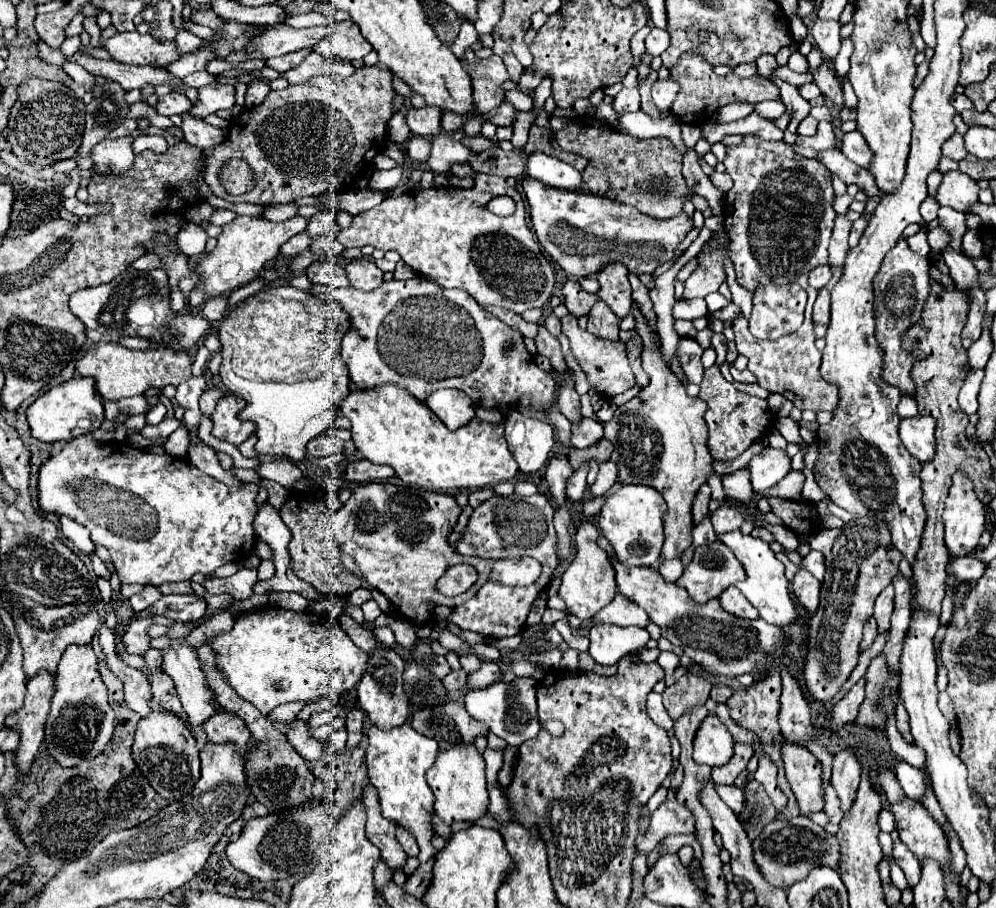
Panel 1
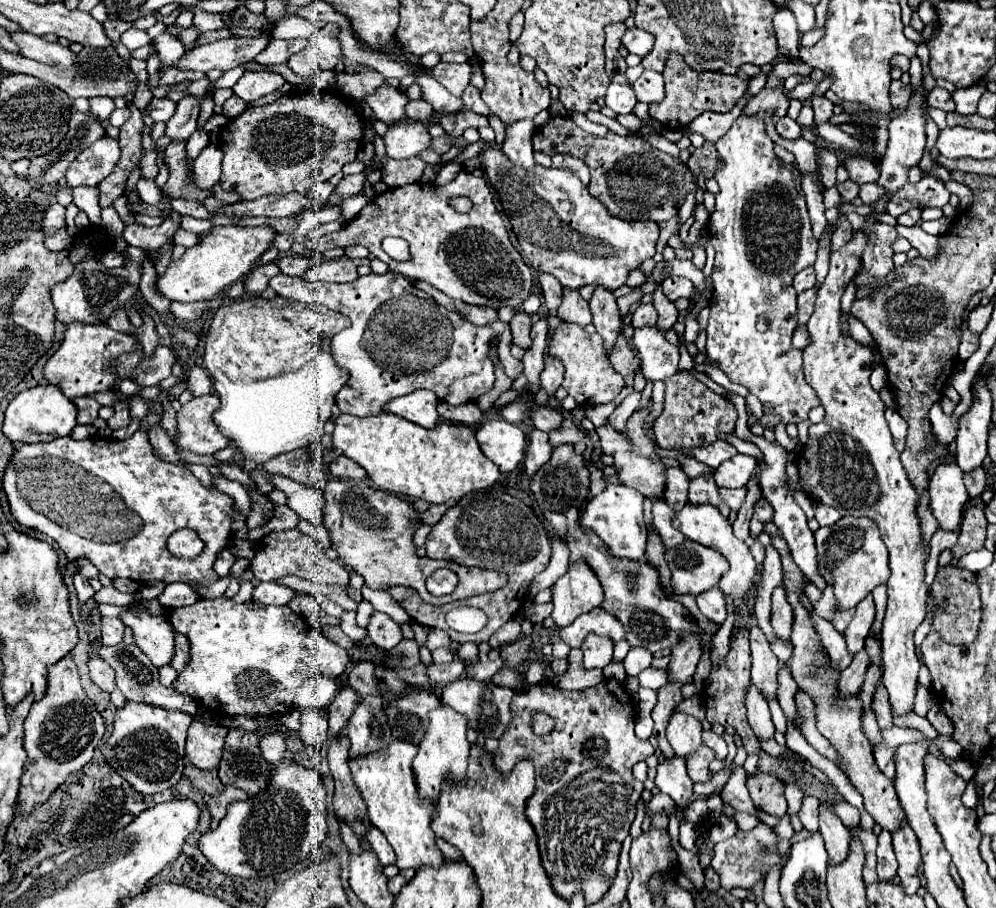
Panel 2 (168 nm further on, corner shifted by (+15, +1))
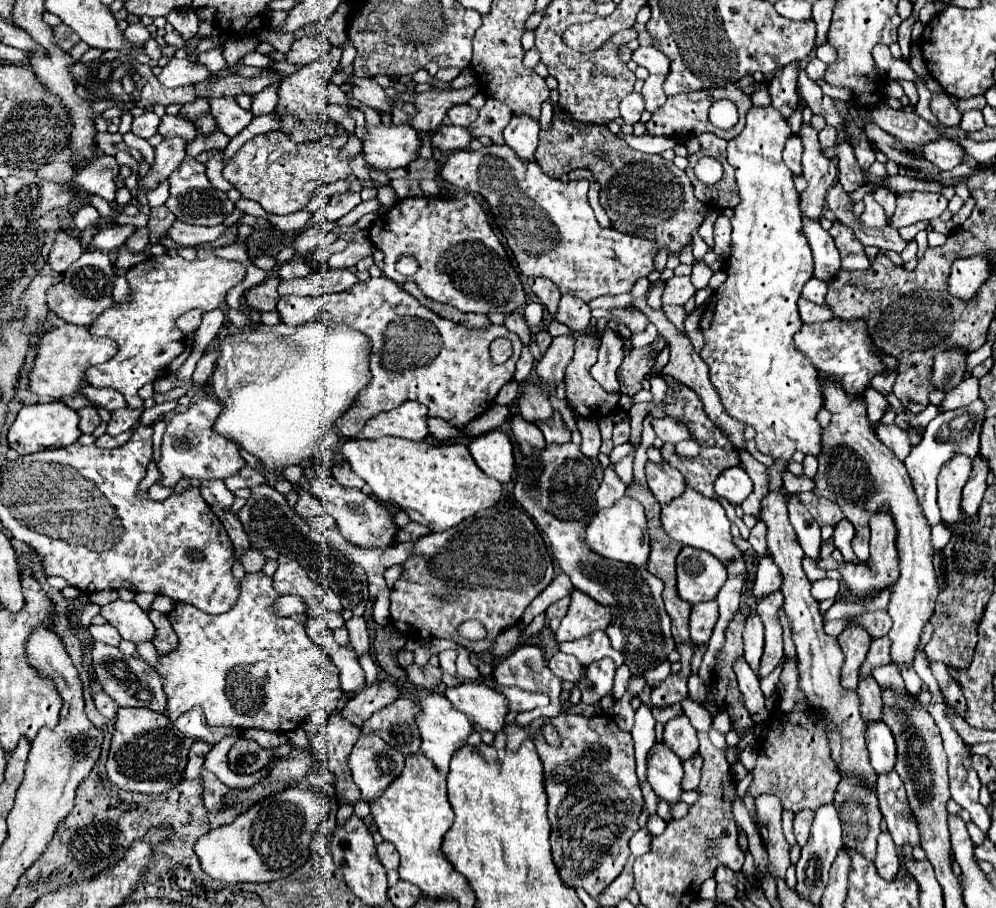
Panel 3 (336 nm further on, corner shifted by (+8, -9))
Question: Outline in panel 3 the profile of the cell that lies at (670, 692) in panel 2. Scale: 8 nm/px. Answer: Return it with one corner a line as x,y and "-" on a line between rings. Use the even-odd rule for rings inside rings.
671,673
659,685
655,685
651,693
651,703
655,707
667,707
687,697
687,677
681,673

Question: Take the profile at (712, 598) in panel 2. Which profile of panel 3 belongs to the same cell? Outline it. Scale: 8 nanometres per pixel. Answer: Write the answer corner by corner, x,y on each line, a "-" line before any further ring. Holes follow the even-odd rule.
705,601
705,603
693,605
691,615
689,615
691,641
693,643
707,643
713,633
713,627
717,623
717,617
719,617
717,601

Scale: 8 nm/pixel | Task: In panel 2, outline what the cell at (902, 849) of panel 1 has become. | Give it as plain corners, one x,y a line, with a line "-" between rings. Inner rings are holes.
882,831
878,835
878,877
882,881
890,881
896,875
896,857
892,853
892,833

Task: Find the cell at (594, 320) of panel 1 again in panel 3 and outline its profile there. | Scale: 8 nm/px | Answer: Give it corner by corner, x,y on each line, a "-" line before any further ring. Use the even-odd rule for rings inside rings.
561,295
555,319
567,325
573,333
583,331
591,321
591,309
587,303
583,303
575,295

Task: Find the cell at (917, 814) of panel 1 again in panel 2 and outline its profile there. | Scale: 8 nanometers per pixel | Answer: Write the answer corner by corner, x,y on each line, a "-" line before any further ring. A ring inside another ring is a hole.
774,537
772,539
774,547
780,553
782,559
782,569
784,569
784,589
788,593
788,601
794,607
794,627
792,627
792,635
790,641
794,645
794,653
788,661
788,665
792,667
792,675
794,681
798,683
798,689
802,689
804,693
808,693
812,697
812,701
816,703
816,719
818,719
818,731
836,747
838,757
842,761
842,769
846,769
846,775
850,777
850,781
854,783
854,787
862,793
864,797
864,809
874,817
874,821
882,827
888,829
890,833
894,829
898,829
900,825
906,823
906,815
898,803
896,797
896,789
894,783
884,777
884,773
880,773
880,769
876,769
874,757
872,757
872,745
868,743
868,739
862,733
862,705
860,701
854,699
840,699
838,697
838,673
834,669
822,669
826,665
826,657
822,653
822,645
818,639
818,633
814,631
814,625
810,621
810,615
806,613
806,609
800,605
798,595
802,591
802,583
804,583
804,575
800,573
800,569
796,569
796,563
792,561
790,553
788,553
788,545
784,545
782,539

